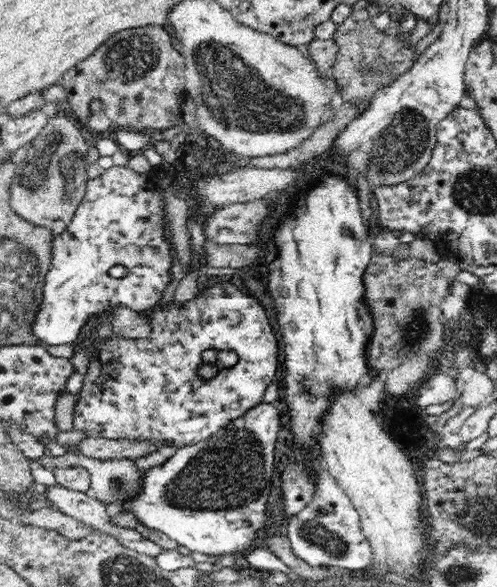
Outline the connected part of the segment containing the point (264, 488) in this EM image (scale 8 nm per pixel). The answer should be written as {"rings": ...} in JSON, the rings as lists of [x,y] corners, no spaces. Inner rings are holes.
{"rings":[[[261,403],[209,438],[195,442],[193,445],[179,447],[169,454],[168,461],[161,467],[153,467],[145,477],[145,493],[135,501],[129,501],[124,511],[131,511],[139,521],[147,526],[165,532],[178,545],[184,545],[192,551],[222,556],[232,553],[239,559],[251,553],[261,545],[265,535],[273,527],[271,517],[271,493],[275,479],[275,443],[279,439],[281,412],[276,405]]]}

